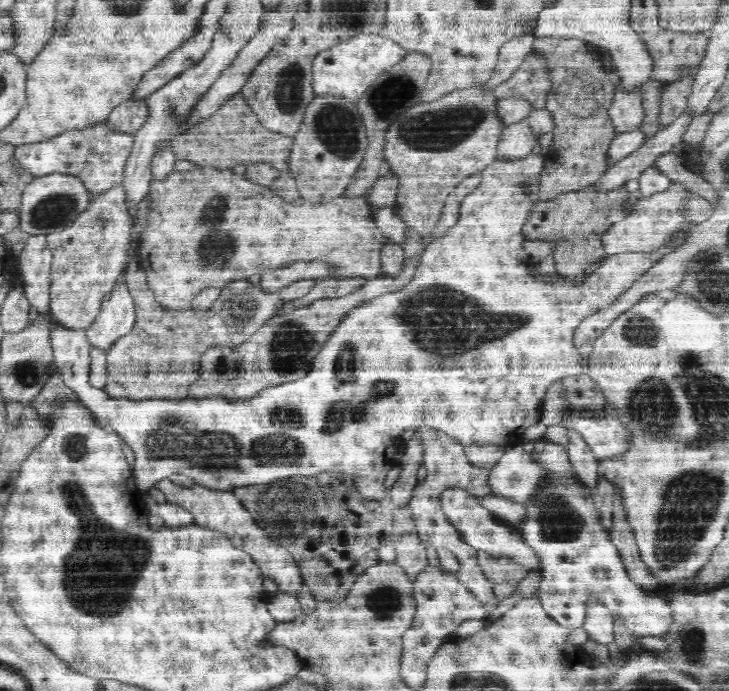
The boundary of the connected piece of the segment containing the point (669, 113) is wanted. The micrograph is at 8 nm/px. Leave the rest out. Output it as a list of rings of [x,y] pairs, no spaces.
[[[682,78],[668,83],[663,92],[659,123],[660,127],[672,124],[679,114],[689,108],[689,98],[693,91],[693,78]]]

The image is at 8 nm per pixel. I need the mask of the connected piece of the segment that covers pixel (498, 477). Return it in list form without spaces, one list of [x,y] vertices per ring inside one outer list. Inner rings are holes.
[[[514,445],[508,446],[499,463],[488,471],[487,484],[491,495],[524,505],[534,495],[542,476],[542,467],[534,455]]]

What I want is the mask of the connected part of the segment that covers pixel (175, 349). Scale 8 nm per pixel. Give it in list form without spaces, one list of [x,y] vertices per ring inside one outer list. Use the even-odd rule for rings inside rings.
[[[132,260],[127,264],[126,283],[128,283],[128,289],[132,290],[131,295],[134,297],[136,303],[137,319],[130,334],[119,338],[107,350],[107,371],[108,372],[140,372],[142,368],[148,370],[148,366],[152,366],[150,370],[184,370],[188,372],[190,370],[190,362],[196,364],[200,362],[200,356],[208,349],[208,346],[212,344],[224,344],[224,346],[240,346],[245,342],[248,342],[252,338],[252,334],[256,334],[270,318],[282,314],[282,308],[286,304],[286,300],[281,297],[278,291],[268,292],[262,289],[262,284],[258,282],[248,282],[246,280],[234,281],[224,286],[221,289],[219,299],[214,302],[212,308],[208,312],[196,313],[192,309],[183,311],[166,311],[162,307],[158,306],[154,293],[148,288],[148,281],[142,280],[147,278],[146,272],[139,265],[137,260]]]

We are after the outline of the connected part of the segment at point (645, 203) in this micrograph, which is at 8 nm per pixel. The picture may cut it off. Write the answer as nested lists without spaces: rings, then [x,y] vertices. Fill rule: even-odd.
[[[671,184],[665,191],[659,192],[650,198],[640,198],[639,205],[627,217],[615,222],[600,238],[600,244],[608,257],[622,253],[639,253],[656,250],[668,236],[682,224],[687,224],[686,219],[678,213],[682,206],[682,196],[687,189],[680,185]]]

